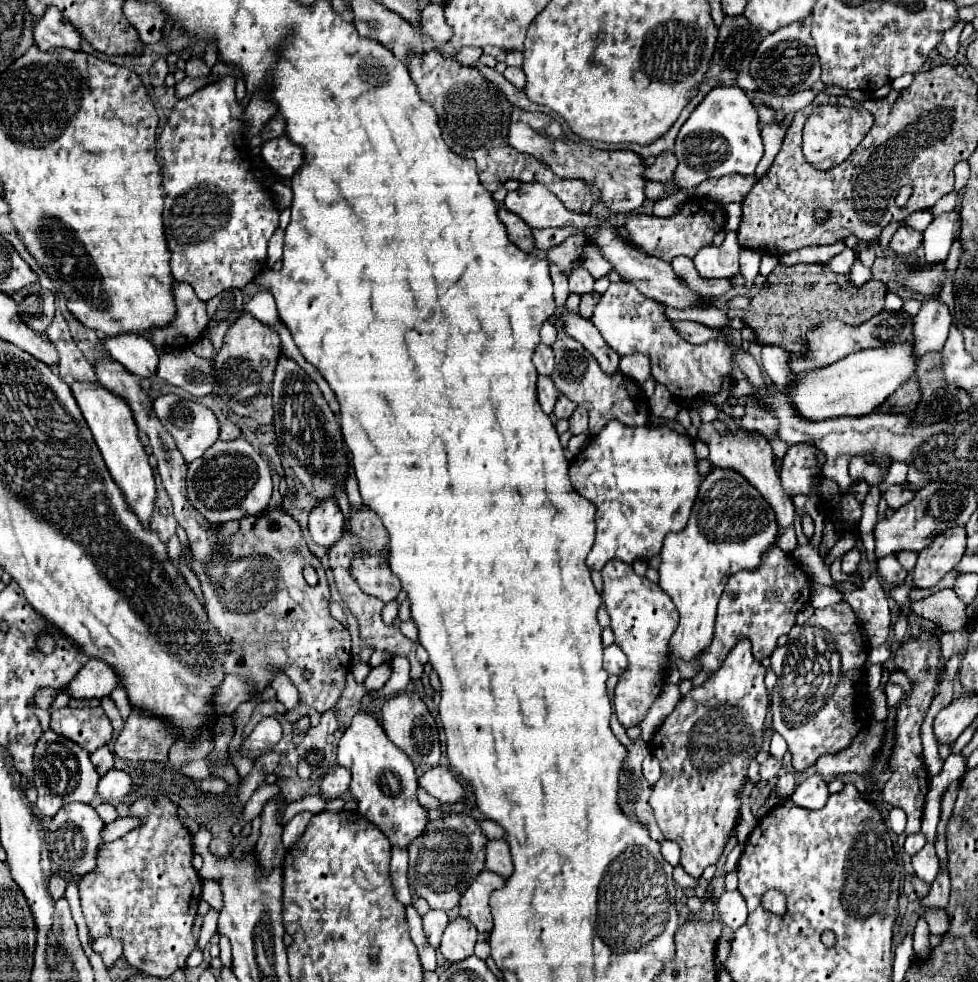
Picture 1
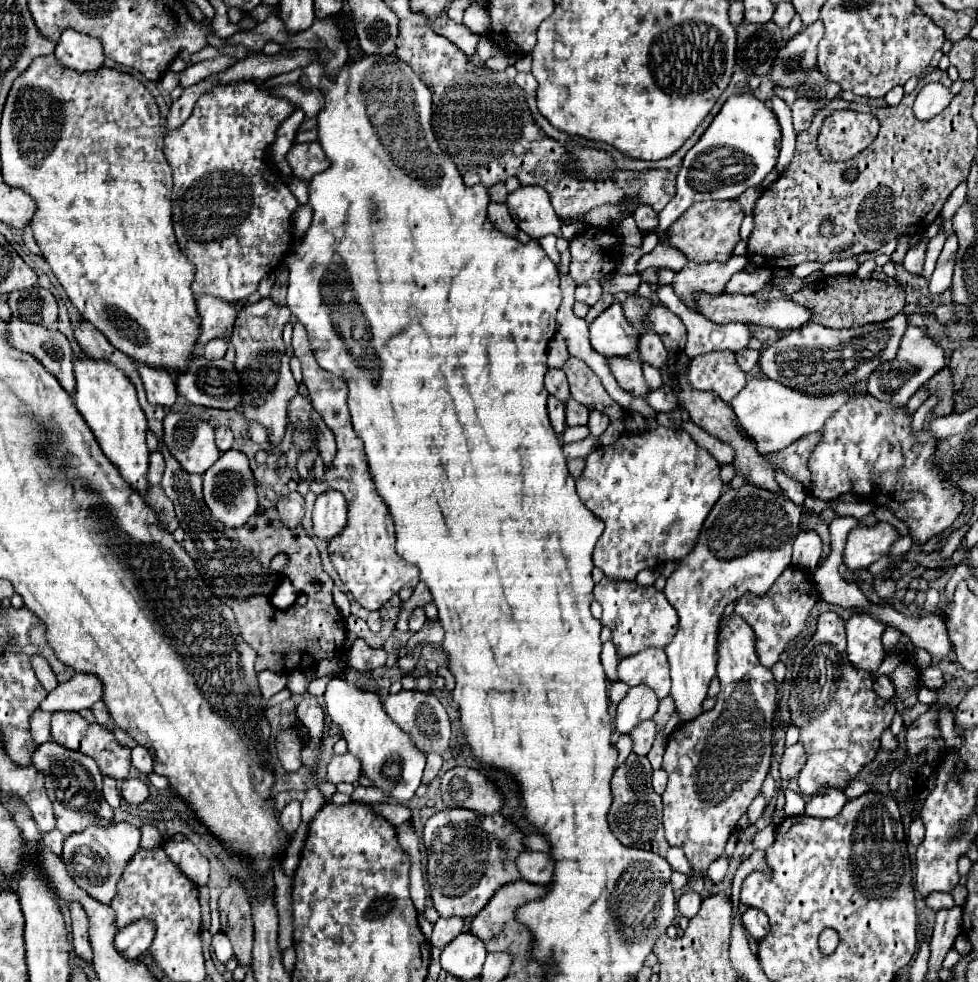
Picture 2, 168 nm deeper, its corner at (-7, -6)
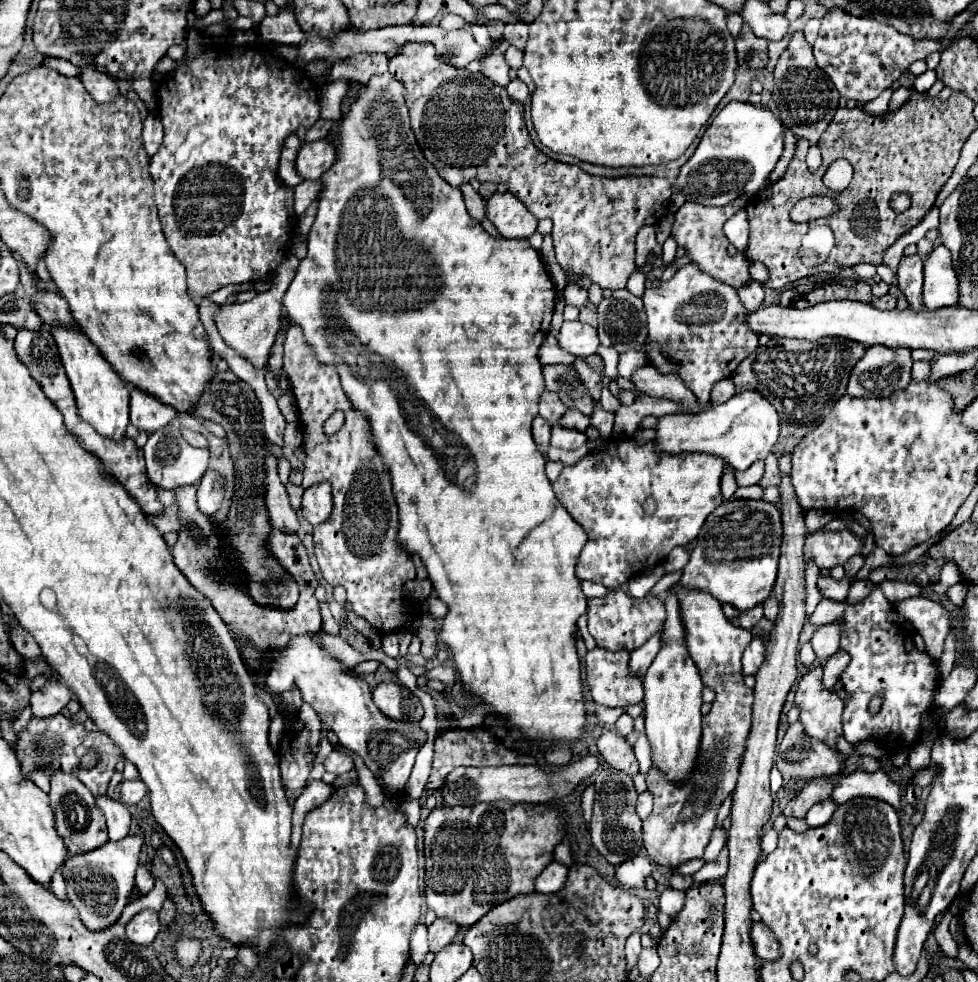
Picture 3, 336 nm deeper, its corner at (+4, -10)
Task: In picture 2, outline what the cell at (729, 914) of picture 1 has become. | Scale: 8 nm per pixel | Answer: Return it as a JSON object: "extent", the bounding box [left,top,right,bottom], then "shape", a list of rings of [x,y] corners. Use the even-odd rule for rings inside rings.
{"extent":[741,908,769,940],"shape":[[[747,908],[741,916],[741,922],[743,922],[747,934],[751,934],[755,940],[763,938],[769,932],[769,920],[767,920],[767,914],[763,910]]]}

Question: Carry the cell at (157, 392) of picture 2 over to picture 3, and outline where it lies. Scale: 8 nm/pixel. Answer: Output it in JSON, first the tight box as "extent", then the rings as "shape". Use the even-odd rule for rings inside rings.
{"extent":[130,388,176,434],"shape":[[[136,388],[130,394],[132,394],[130,396],[130,422],[138,430],[152,434],[164,428],[166,424],[170,424],[172,418],[176,416],[176,410],[172,410],[172,406],[160,404],[156,398],[142,394]]]}

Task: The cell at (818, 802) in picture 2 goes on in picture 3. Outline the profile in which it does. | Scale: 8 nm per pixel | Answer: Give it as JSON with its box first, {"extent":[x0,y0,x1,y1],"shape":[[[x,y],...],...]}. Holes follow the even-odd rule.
{"extent":[806,798,836,828],"shape":[[[826,798],[824,802],[820,802],[820,804],[816,804],[816,806],[810,808],[810,812],[806,814],[806,824],[812,826],[812,828],[824,826],[824,824],[830,822],[834,810],[836,810],[836,802],[830,800],[830,798]]]}

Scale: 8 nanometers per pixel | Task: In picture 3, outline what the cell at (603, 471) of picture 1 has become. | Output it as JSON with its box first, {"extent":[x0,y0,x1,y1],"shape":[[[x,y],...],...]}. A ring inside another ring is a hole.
{"extent":[552,440,726,590],"shape":[[[612,440],[600,450],[588,452],[578,464],[564,466],[552,488],[562,506],[588,534],[588,542],[576,564],[576,576],[618,590],[648,564],[656,566],[664,562],[672,548],[692,542],[704,520],[724,502],[720,492],[724,468],[726,460],[714,454],[656,454],[650,444],[640,448],[632,440]]]}

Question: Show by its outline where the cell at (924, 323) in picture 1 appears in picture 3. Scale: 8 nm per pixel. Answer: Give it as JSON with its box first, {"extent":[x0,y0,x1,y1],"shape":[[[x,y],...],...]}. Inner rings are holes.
{"extent":[848,346,912,398],"shape":[[[870,346],[862,360],[852,368],[848,380],[848,394],[862,398],[888,396],[900,388],[906,388],[912,380],[912,356],[910,348],[884,348]]]}

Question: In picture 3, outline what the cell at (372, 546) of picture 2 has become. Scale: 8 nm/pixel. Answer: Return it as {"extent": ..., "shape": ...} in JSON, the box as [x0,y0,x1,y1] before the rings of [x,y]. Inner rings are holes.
{"extent":[284,324,416,634],"shape":[[[296,324],[286,332],[284,372],[290,380],[302,424],[302,450],[306,452],[302,488],[324,480],[332,484],[332,516],[314,528],[316,558],[324,580],[332,586],[344,586],[352,610],[380,634],[396,632],[414,615],[412,604],[404,600],[402,586],[406,580],[416,578],[416,566],[408,552],[396,544],[400,520],[396,498],[392,496],[392,478],[384,462],[380,462],[380,454],[372,448],[372,440],[368,440],[368,420],[352,408],[332,364],[320,364],[320,360],[312,356],[312,348],[308,348]],[[336,410],[344,412],[344,426],[336,434],[326,436],[324,422]],[[405,611],[410,616],[405,616]]]}

